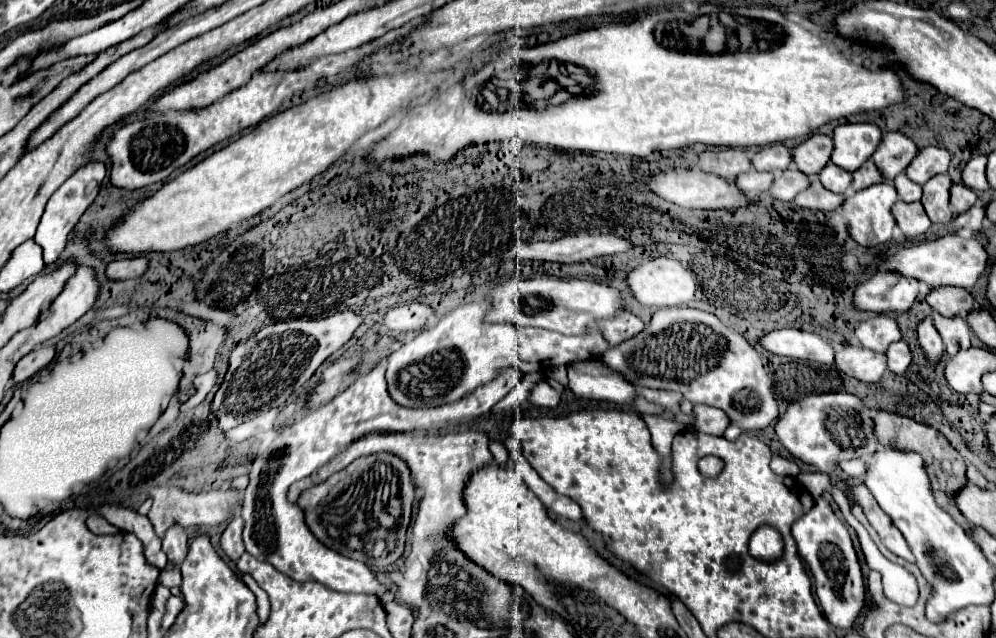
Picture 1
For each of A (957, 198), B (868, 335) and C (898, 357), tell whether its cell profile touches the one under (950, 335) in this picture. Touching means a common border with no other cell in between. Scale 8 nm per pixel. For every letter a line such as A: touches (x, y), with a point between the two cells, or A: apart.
A: apart
B: apart
C: apart

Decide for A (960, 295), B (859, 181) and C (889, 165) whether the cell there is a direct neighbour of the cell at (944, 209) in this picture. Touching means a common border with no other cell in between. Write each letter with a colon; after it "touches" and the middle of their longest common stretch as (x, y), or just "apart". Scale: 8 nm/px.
A: apart
B: apart
C: apart

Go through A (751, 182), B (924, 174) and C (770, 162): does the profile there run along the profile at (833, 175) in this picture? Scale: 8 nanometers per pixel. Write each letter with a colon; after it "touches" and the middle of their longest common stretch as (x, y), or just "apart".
A: apart
B: apart
C: apart

